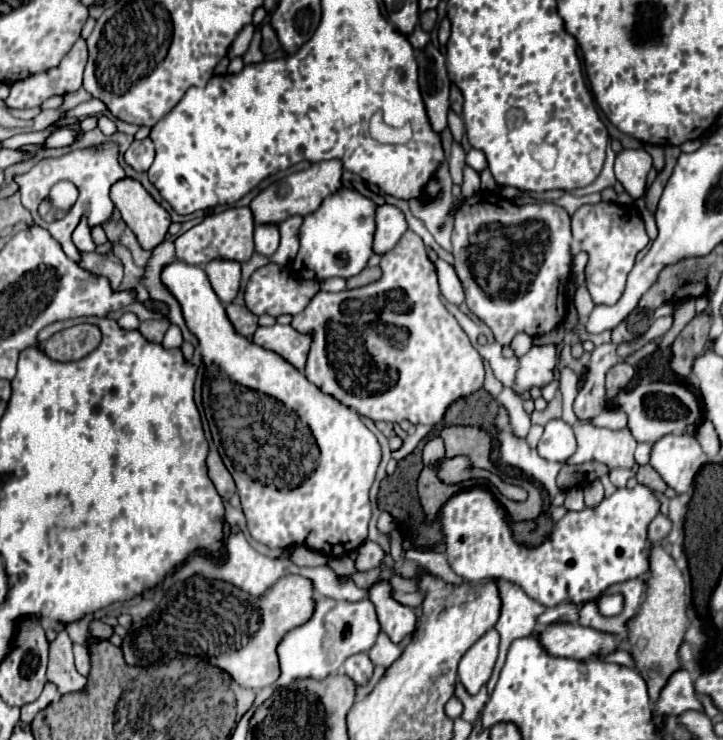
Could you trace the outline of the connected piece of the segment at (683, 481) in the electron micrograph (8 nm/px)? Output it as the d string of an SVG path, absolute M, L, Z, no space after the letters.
M666 434L652 446L650 452L650 466L678 494L692 490L694 478L704 464L706 454L698 440L686 434Z

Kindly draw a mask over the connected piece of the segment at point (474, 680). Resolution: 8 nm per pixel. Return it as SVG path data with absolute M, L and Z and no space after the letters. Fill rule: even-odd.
M492 628L470 646L470 650L462 656L458 664L458 678L466 686L468 694L478 694L478 690L490 680L496 658L498 658L498 632Z

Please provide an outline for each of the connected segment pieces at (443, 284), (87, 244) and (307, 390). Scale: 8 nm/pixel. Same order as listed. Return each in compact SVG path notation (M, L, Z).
M438 260L436 262L436 272L438 272L438 280L440 280L440 292L442 296L452 302L452 304L462 304L464 302L464 292L462 292L462 284L454 272L454 266L444 262L444 260Z
M82 214L82 222L78 222L78 226L74 228L74 234L72 234L72 242L74 246L84 254L84 252L94 252L94 242L92 242L92 236L90 236L90 228L86 224L86 214Z
M172 262L164 266L160 280L178 300L186 326L198 338L206 368L202 406L212 440L236 482L252 538L270 548L306 544L330 558L344 556L358 548L368 536L368 522L372 516L368 490L380 464L380 444L376 436L362 424L352 408L310 384L300 370L294 370L294 366L278 354L254 346L252 340L238 334L226 316L224 304L214 294L204 268Z

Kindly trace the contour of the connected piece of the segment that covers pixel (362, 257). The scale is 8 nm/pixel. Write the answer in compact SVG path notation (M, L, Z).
M340 188L330 194L316 212L304 216L300 228L300 250L292 260L292 270L300 278L326 280L332 276L352 278L366 268L368 258L372 256L372 238L374 238L374 214L376 204L362 196L356 190Z

